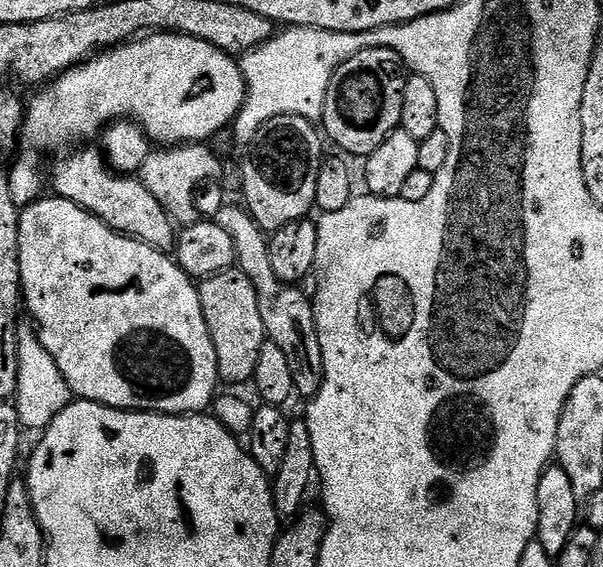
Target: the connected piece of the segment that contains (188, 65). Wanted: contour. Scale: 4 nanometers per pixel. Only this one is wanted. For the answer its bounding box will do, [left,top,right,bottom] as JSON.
[22,32,244,152]

